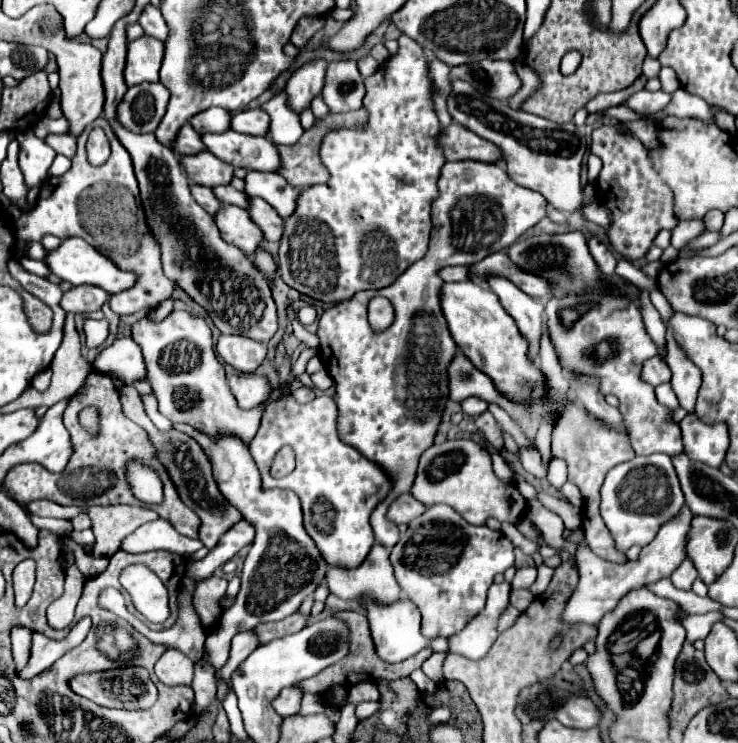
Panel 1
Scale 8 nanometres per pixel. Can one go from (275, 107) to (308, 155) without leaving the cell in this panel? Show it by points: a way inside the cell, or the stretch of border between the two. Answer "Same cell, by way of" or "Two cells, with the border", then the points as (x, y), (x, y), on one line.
Two cells, with the border (274, 143), (288, 146), (294, 145), (296, 142), (300, 141), (300, 138), (302, 137), (302, 134), (305, 130)

